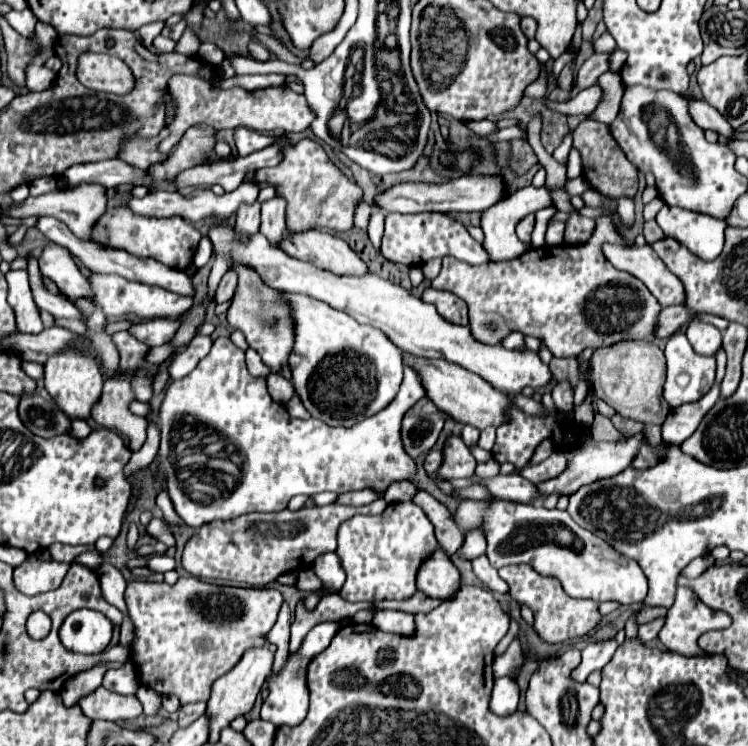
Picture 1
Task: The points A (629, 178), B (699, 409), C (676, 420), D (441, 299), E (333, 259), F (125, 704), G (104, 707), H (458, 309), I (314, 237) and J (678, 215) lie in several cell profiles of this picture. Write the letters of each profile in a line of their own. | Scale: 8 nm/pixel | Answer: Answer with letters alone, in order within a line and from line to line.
A
B C
D H
E I
F G
J

